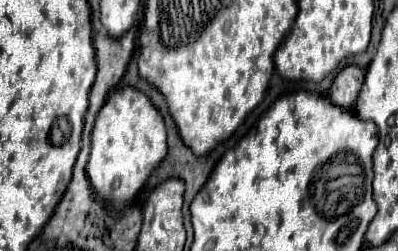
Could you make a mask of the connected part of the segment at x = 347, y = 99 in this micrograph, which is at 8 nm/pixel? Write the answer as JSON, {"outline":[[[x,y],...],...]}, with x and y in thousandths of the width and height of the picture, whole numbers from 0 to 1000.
{"outline":[[[899,259],[864,267],[844,299],[844,315],[839,315],[839,331],[834,331],[829,363],[824,363],[829,371],[829,402],[849,410],[849,426],[879,434],[894,410],[899,363],[905,363],[905,347],[915,331],[915,299],[920,299],[920,283],[905,275]]]}

